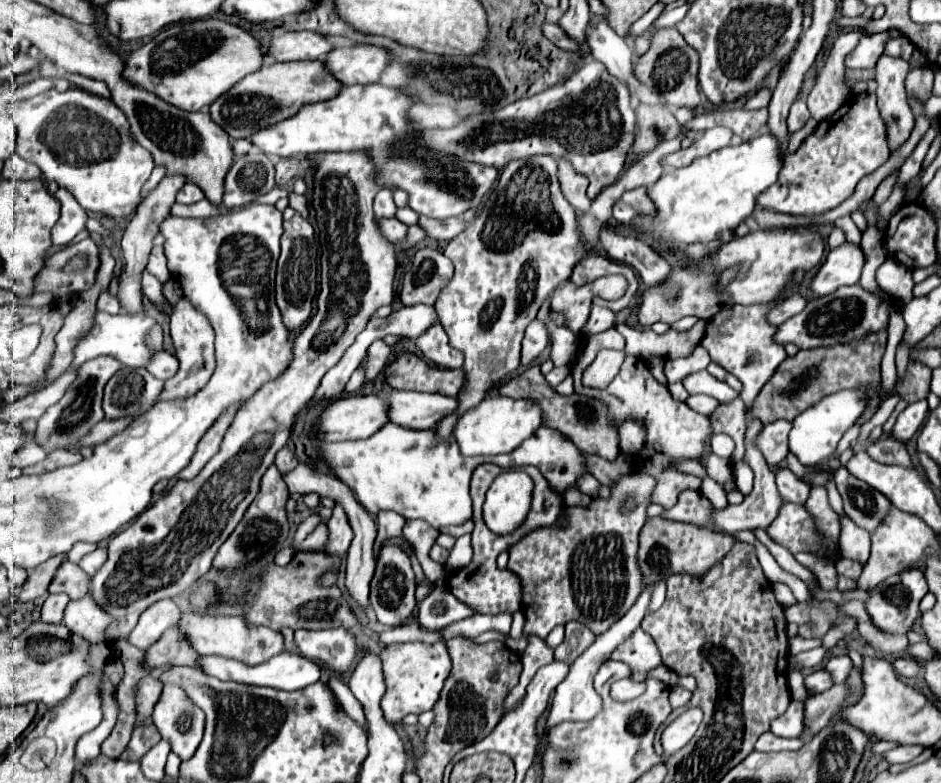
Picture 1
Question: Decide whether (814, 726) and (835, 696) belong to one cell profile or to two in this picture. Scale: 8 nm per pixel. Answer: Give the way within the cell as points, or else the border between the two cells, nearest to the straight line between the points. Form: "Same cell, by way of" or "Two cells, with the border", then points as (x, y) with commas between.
Same cell, by way of (819, 722)

